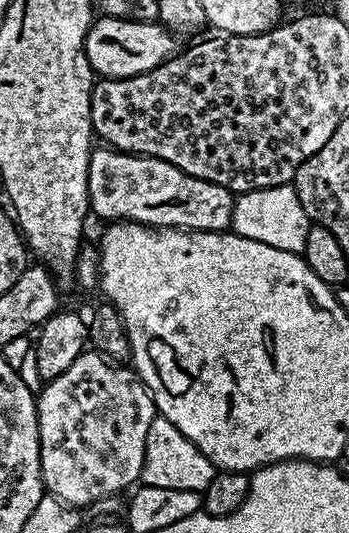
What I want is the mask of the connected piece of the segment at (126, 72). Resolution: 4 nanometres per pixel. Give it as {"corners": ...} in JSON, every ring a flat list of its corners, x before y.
{"corners":[[101,16,87,32,85,51,94,75,101,78,130,78,139,76,173,57,178,46,172,37,176,38,157,22,132,22]]}

